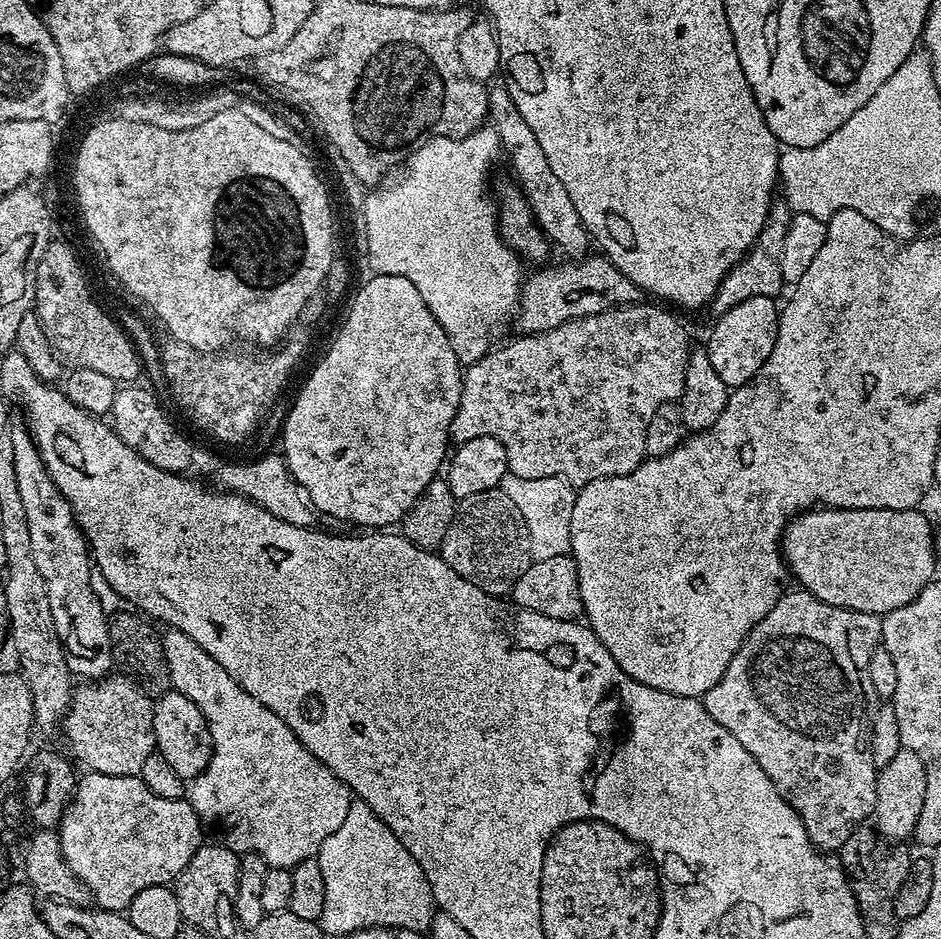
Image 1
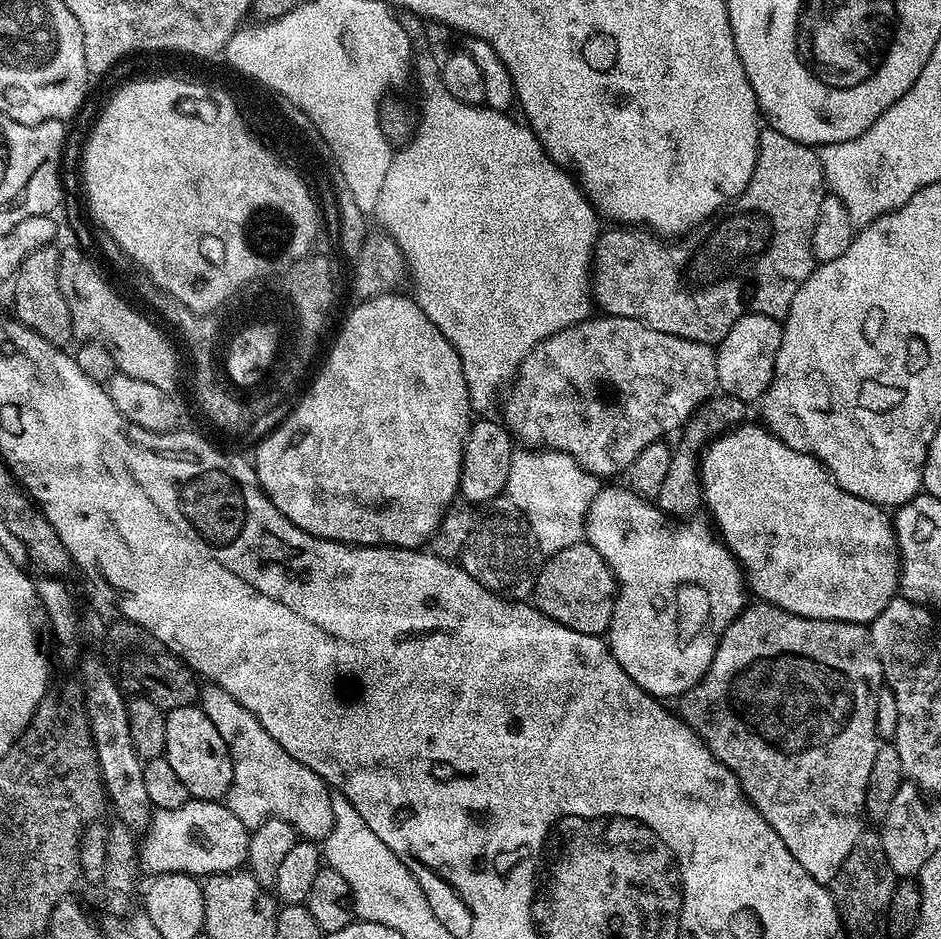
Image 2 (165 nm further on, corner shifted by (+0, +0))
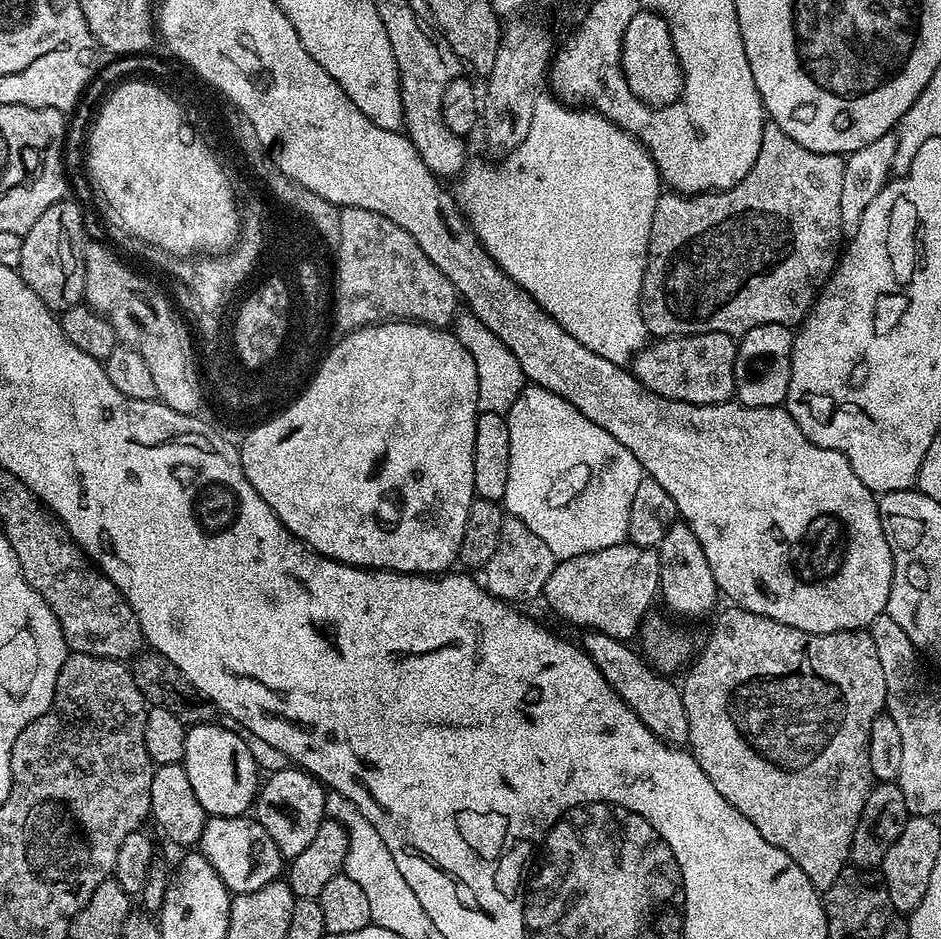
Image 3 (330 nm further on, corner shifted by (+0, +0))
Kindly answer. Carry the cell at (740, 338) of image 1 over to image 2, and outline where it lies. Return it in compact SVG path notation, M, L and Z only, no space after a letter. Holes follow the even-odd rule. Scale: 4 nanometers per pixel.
M748 312L742 318L738 318L738 322L730 326L730 334L726 334L726 338L722 338L722 342L715 345L718 370L716 382L719 391L733 400L759 401L764 391L772 385L772 375L783 333L781 321L772 316Z

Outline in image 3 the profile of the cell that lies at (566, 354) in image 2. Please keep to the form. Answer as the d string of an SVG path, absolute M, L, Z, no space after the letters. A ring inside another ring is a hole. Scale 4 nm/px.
M721 332L656 338L645 343L632 357L630 371L651 392L667 400L681 400L687 404L726 404L736 395L736 345L733 337Z

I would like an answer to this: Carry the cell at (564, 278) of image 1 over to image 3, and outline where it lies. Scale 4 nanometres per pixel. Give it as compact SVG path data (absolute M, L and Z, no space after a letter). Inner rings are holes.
M768 122L762 130L762 146L750 174L742 178L725 192L683 192L665 191L656 204L654 222L650 226L650 242L648 243L648 265L644 271L644 285L640 295L640 309L644 325L653 337L693 336L694 334L710 334L721 332L733 338L739 338L754 330L754 326L767 324L786 324L796 326L803 321L816 303L820 289L828 283L828 277L835 270L838 257L842 252L842 241L845 239L842 230L842 174L845 157L840 154L822 154L814 150L806 150L806 146L798 146L782 126Z

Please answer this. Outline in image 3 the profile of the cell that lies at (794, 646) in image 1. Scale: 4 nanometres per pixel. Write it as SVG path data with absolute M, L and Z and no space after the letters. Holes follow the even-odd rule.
M728 606L728 609L717 618L704 649L701 652L699 649L694 663L687 672L688 677L685 678L684 684L682 683L682 691L686 706L686 722L690 724L688 744L693 758L698 762L698 766L702 766L706 778L714 782L718 794L722 794L722 798L726 798L726 802L730 802L730 806L734 806L738 814L746 814L746 818L750 818L750 822L758 826L758 834L762 834L766 842L778 846L778 850L786 850L786 854L790 854L790 858L794 858L798 866L802 866L802 874L810 878L816 889L823 890L834 886L834 882L838 882L844 869L849 867L854 830L858 826L858 818L862 818L862 806L866 806L866 798L874 783L868 765L870 726L874 726L874 718L882 715L888 703L886 677L882 674L882 662L878 662L878 650L874 647L871 631L807 632L771 620L769 616L759 616L736 606Z

